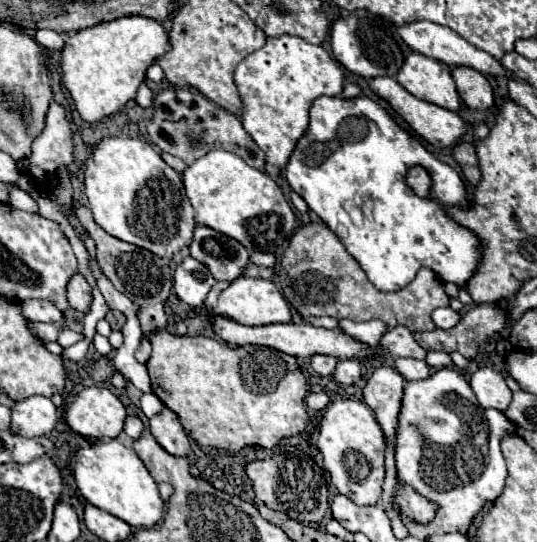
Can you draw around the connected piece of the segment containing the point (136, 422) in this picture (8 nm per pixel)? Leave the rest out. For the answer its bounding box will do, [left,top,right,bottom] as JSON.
[124,416,144,440]

